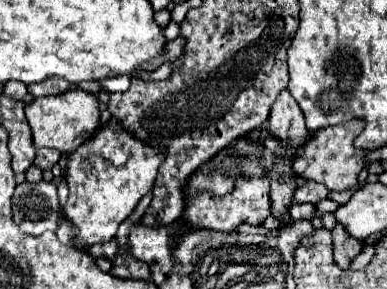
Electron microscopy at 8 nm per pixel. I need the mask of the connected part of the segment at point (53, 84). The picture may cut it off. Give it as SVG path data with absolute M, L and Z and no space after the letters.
M49 77L41 83L31 83L29 85L29 91L33 97L43 97L43 95L61 95L65 91L69 91L69 83L61 77Z

